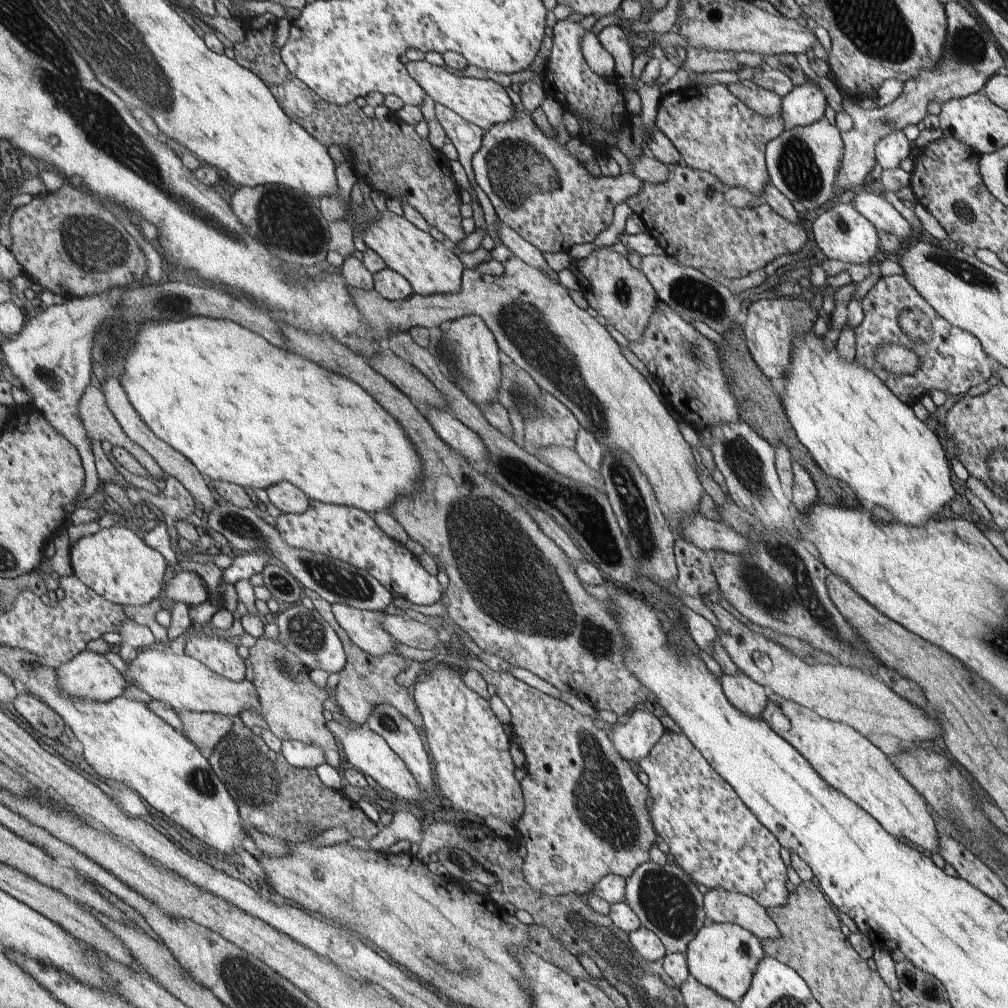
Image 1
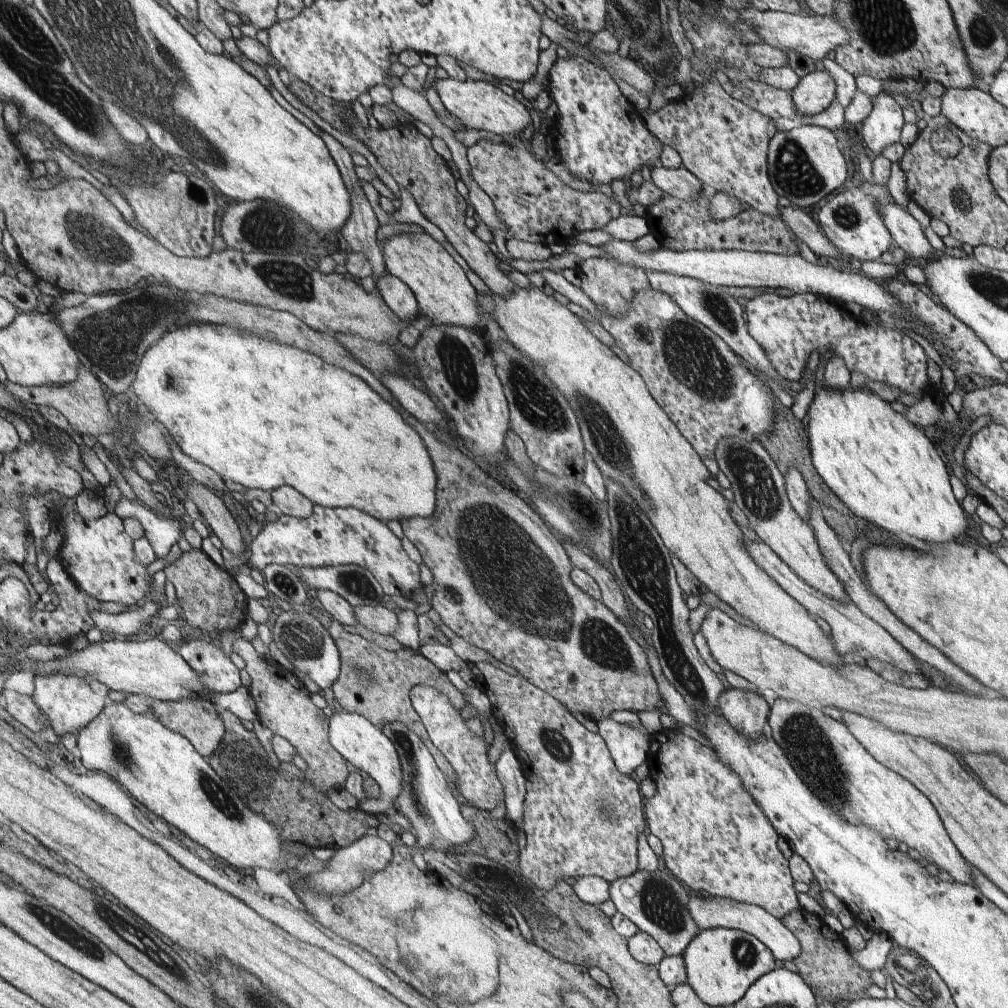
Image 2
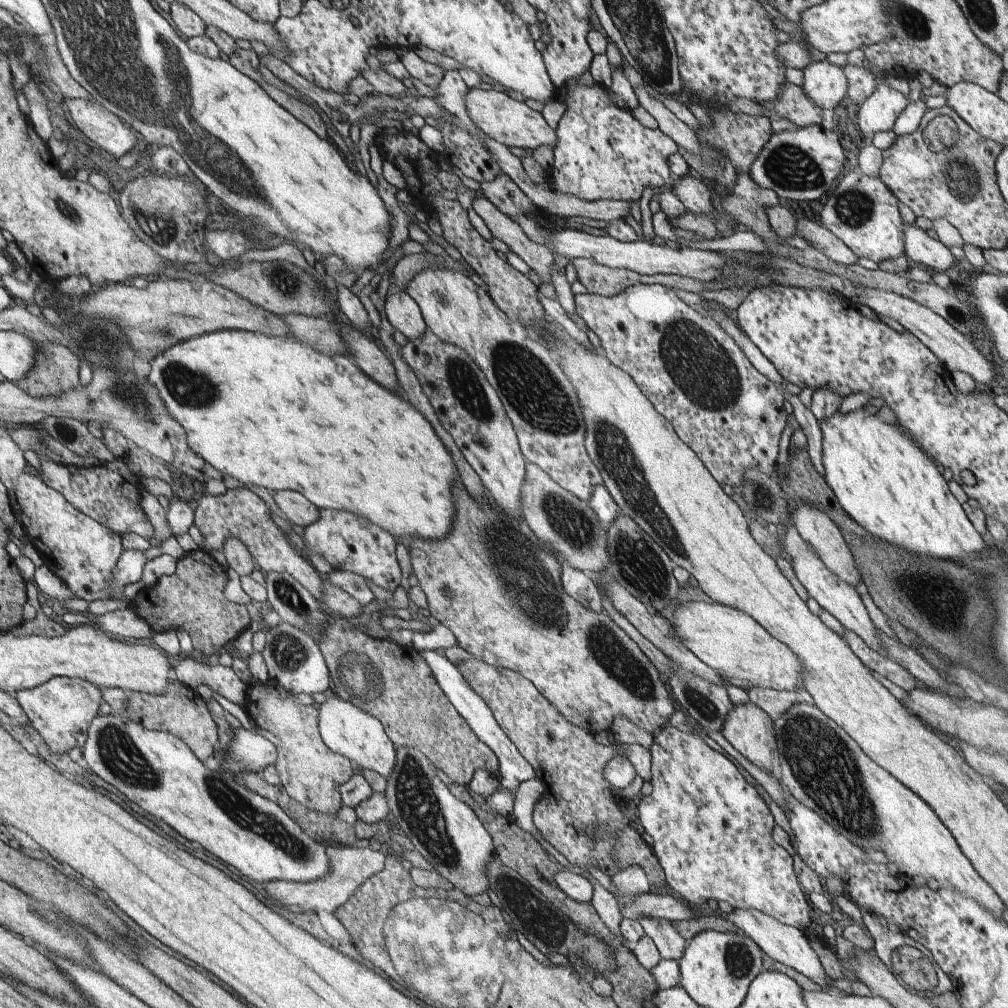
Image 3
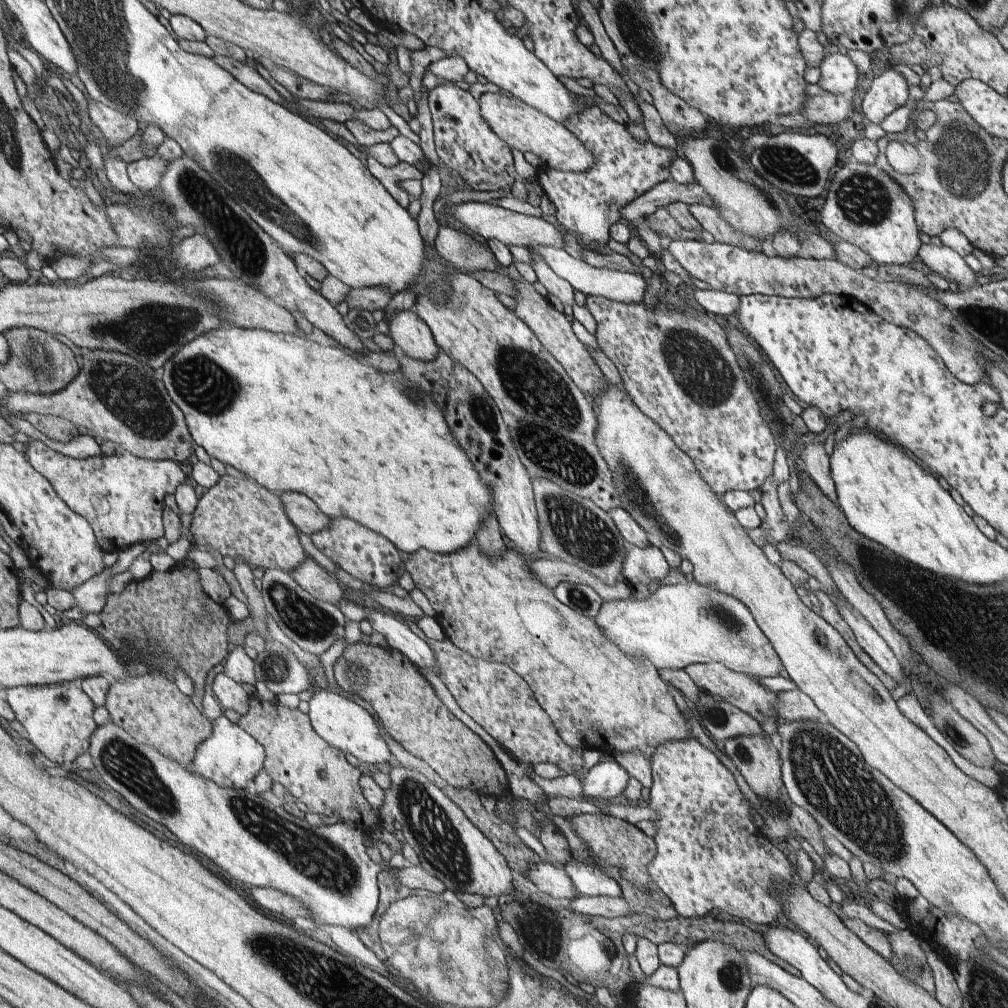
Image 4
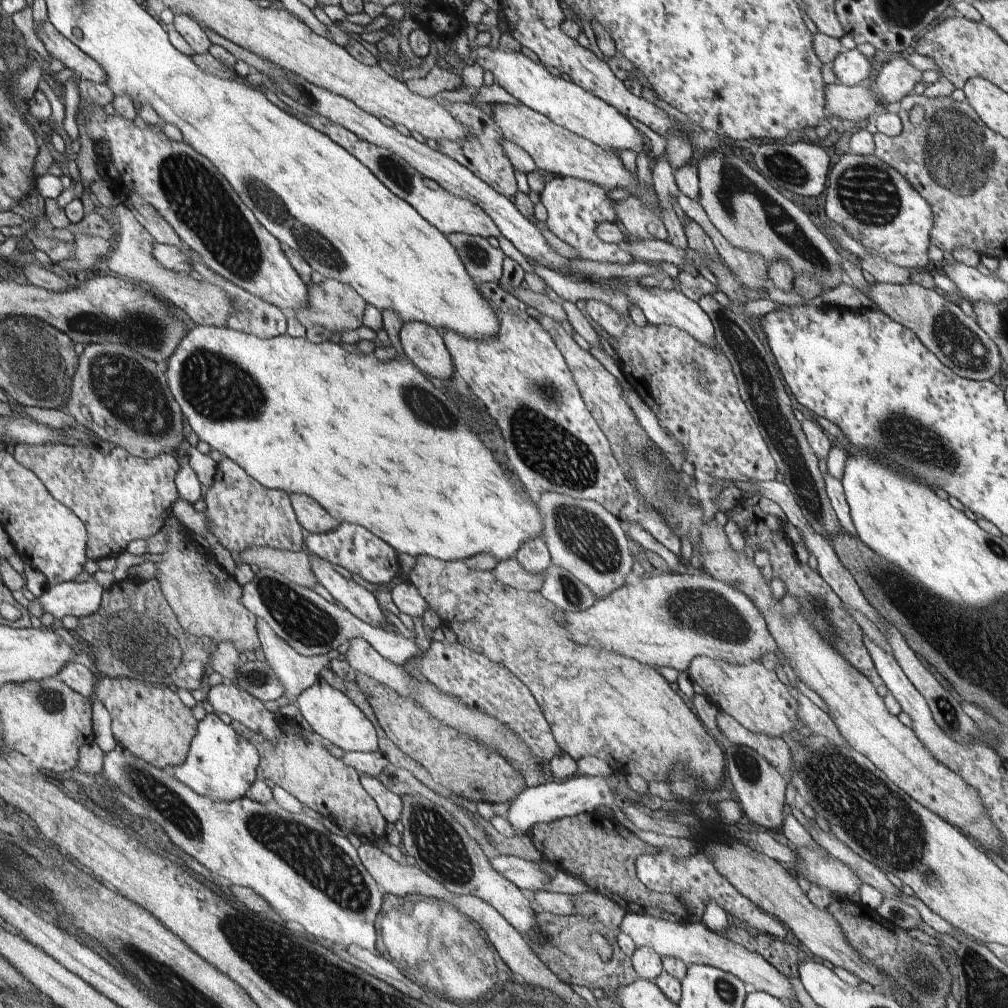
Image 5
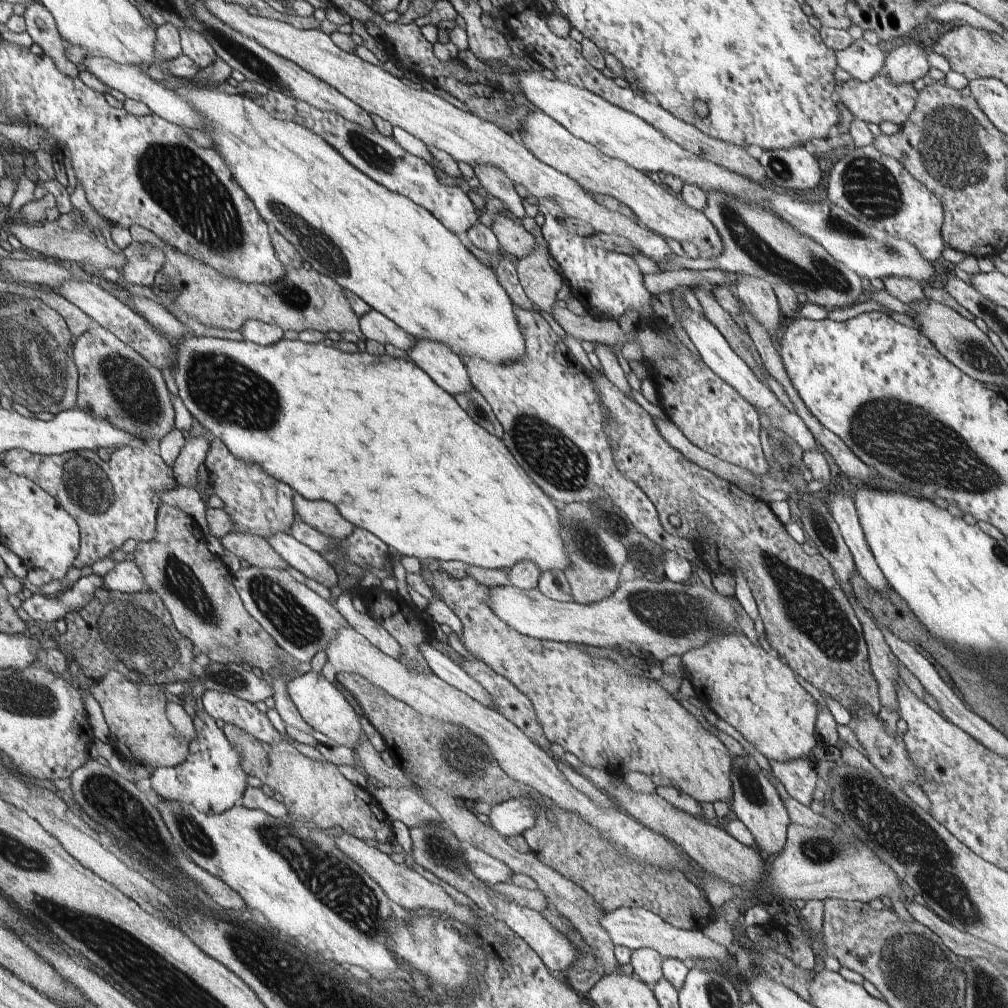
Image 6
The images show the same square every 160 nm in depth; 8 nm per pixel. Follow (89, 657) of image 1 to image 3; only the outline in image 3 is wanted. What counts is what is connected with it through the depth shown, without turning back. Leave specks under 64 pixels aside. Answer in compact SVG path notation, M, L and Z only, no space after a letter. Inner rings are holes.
M56 677L31 689L17 691L15 696L22 705L30 724L39 732L52 752L67 753L78 746L82 750L90 734L91 723L99 714L102 690L90 681L70 677Z

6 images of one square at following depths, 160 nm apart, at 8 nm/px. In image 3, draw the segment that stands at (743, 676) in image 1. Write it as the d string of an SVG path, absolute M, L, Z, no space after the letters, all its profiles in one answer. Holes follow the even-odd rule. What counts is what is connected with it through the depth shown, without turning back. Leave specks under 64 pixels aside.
M752 701L734 705L721 730L724 738L752 764L772 772L776 739L773 720Z

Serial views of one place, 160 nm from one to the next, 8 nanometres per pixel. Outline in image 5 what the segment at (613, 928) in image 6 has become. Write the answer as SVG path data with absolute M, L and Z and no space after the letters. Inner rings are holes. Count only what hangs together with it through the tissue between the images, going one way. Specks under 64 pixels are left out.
M627 913L619 925L620 932L628 934L637 948L650 948L661 958L680 958L687 966L709 965L736 976L744 985L752 985L756 991L763 991L785 1002L796 1003L796 992L788 976L778 972L760 954L736 945L718 933L710 931L702 922L670 922L651 915Z

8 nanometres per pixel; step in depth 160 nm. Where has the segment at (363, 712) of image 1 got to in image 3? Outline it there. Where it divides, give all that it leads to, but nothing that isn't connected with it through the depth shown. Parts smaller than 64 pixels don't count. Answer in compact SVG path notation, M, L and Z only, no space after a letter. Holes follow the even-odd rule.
M335 618L328 623L318 643L330 669L332 692L353 705L363 706L369 713L381 716L379 719L383 720L386 728L389 728L395 746L413 746L420 749L432 760L435 767L440 768L456 785L468 787L478 768L484 768L492 774L497 772L499 762L496 755L476 736L463 715L451 703L419 650L413 646L398 644L390 638L374 638L354 628L346 628L338 624ZM342 634L346 634L350 645L350 648L344 648L344 653L339 641L339 635Z

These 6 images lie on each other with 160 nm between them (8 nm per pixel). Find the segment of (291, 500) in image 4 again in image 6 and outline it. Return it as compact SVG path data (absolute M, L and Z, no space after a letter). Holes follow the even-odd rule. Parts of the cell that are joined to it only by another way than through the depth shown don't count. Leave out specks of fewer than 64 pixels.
M296 494L295 506L300 519L324 536L344 540L355 531L355 525L344 518L334 504L326 500L310 501Z

